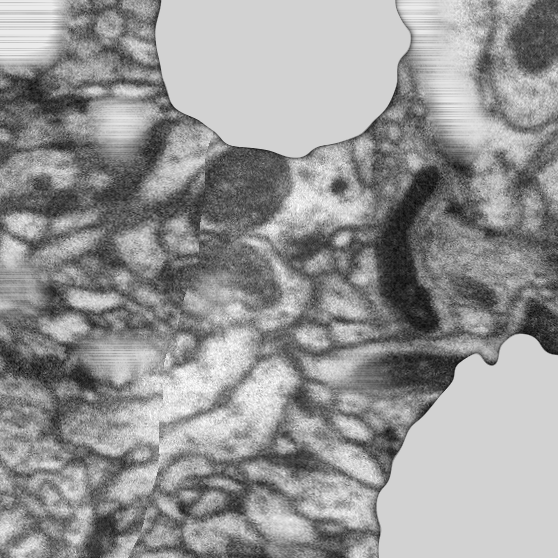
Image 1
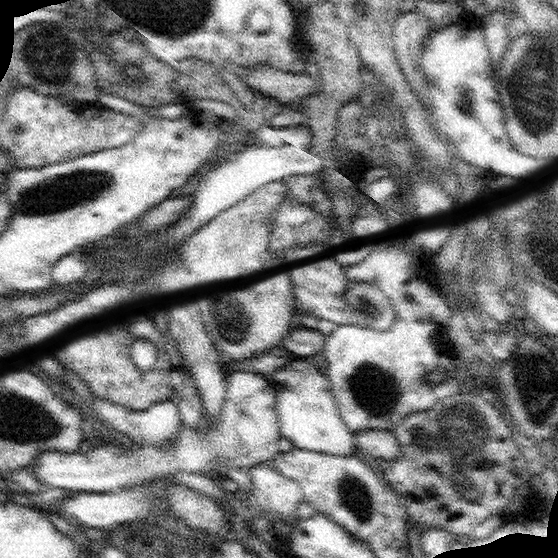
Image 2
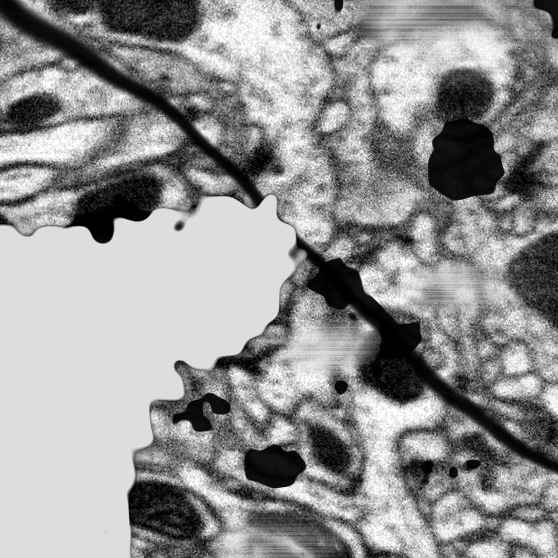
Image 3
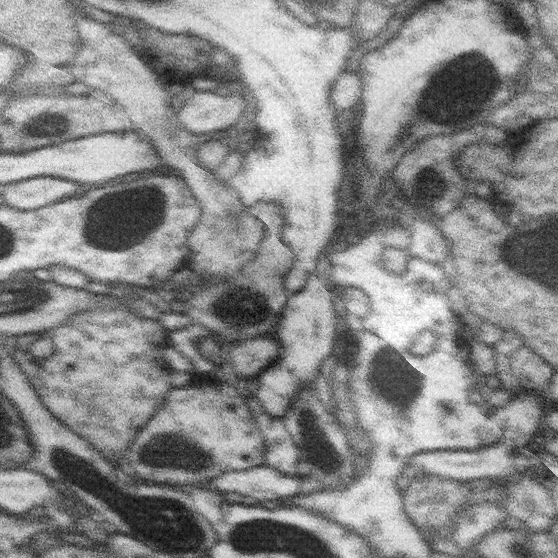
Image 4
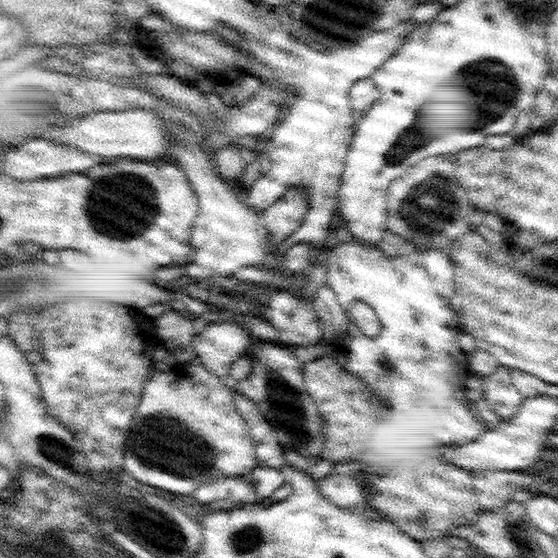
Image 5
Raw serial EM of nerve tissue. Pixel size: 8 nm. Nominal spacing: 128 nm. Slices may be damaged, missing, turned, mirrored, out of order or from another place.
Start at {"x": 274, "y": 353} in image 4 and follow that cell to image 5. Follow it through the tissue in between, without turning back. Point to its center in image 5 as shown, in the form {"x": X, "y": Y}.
{"x": 219, "y": 345}

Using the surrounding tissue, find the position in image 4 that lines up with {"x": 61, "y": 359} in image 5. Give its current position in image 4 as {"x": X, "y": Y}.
{"x": 61, "y": 368}

